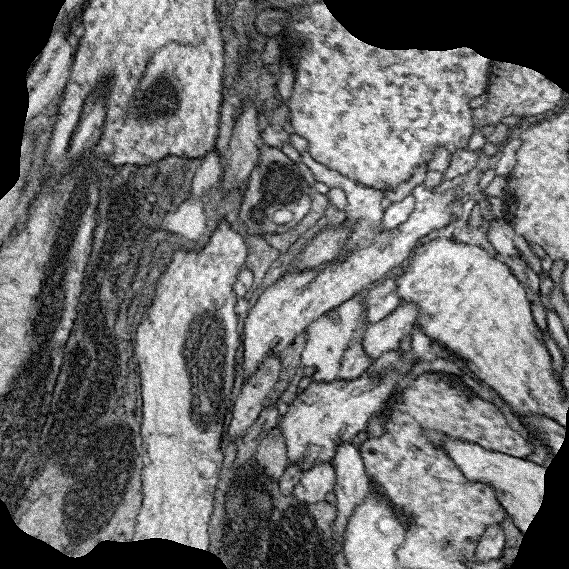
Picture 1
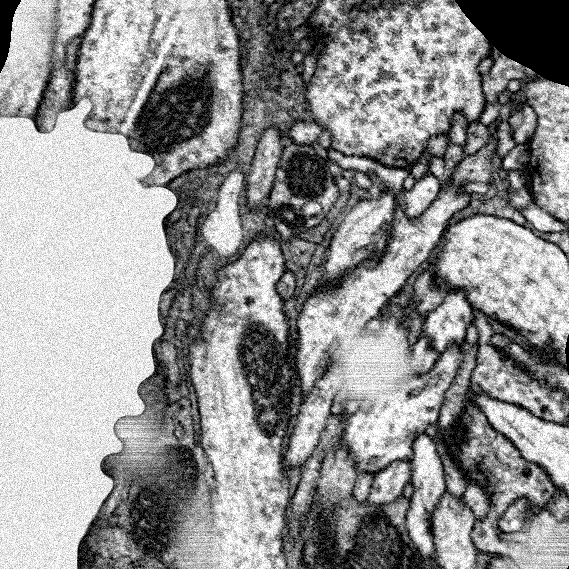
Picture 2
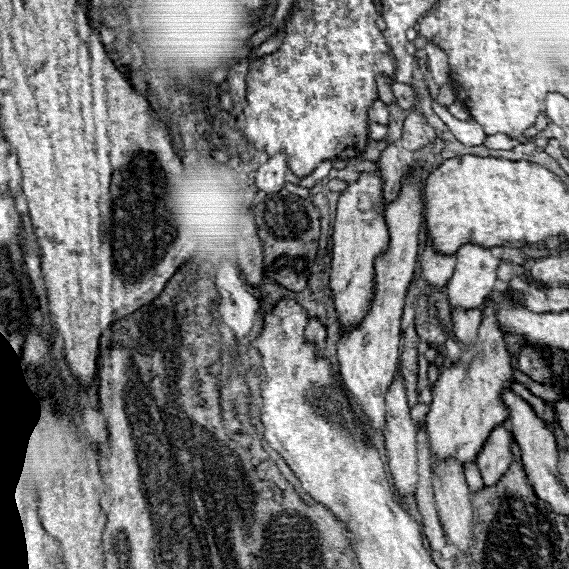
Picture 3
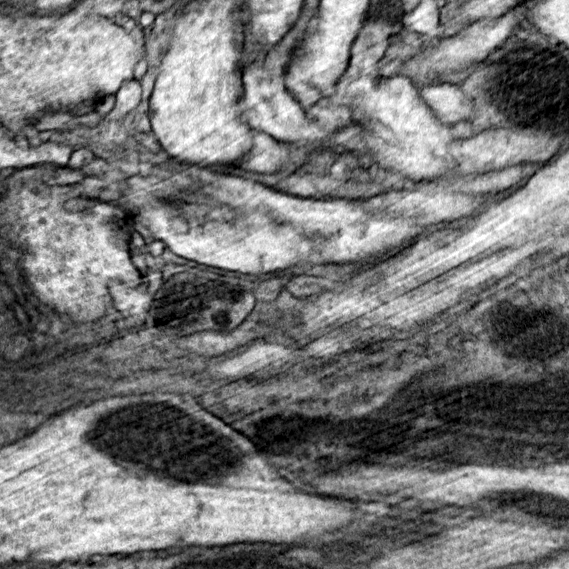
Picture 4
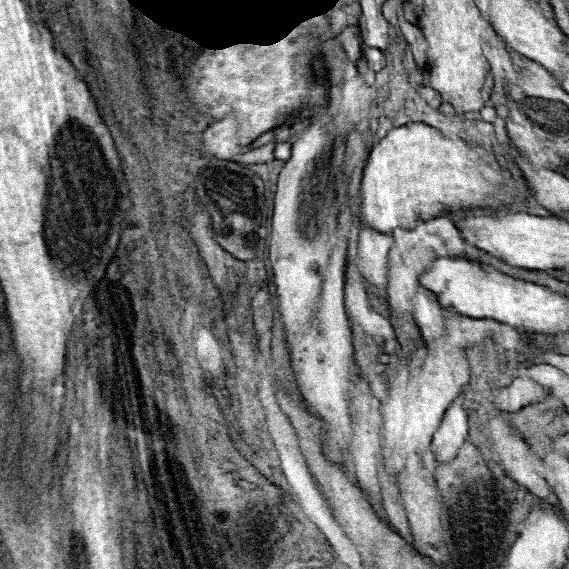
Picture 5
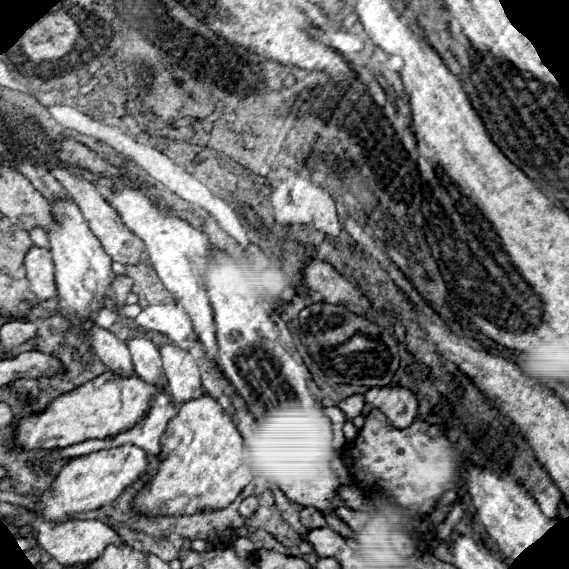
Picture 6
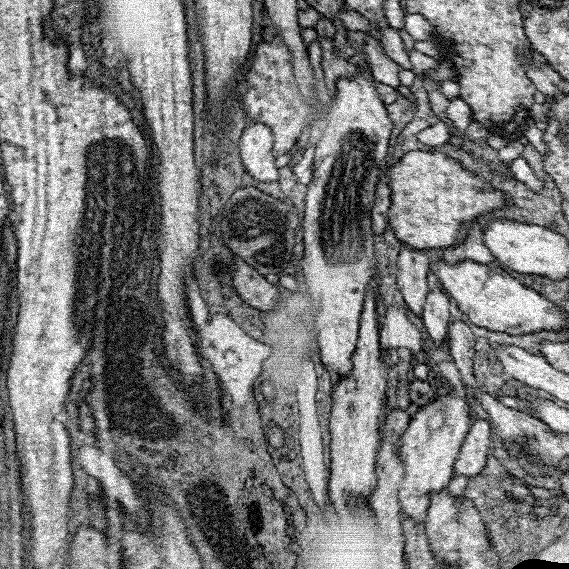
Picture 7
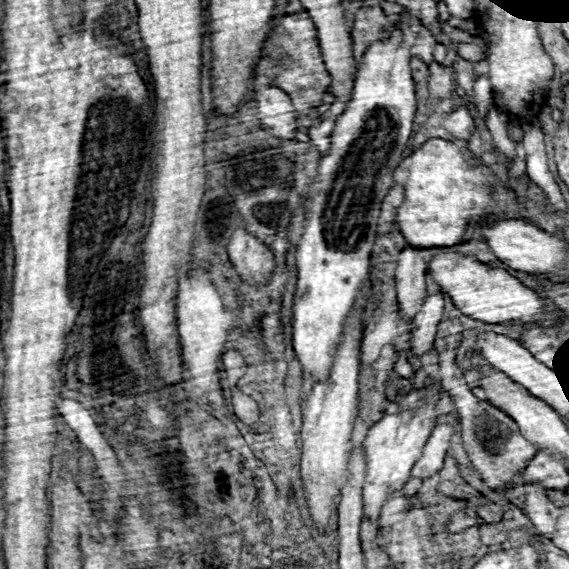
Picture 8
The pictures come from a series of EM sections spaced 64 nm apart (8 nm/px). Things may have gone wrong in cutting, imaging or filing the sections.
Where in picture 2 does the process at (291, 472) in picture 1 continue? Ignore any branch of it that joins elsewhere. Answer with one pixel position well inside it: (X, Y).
(362, 487)

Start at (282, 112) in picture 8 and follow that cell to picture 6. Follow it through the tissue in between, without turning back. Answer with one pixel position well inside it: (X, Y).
(400, 408)

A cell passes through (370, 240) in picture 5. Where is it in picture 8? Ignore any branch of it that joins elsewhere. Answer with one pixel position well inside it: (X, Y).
(412, 274)

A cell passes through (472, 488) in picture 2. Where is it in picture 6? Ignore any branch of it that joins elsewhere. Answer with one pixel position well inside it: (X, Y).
(13, 333)

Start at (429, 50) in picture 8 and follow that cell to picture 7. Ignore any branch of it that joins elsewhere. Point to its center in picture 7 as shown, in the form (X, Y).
(385, 69)

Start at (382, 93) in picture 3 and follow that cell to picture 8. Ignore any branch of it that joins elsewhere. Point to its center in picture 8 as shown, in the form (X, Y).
(371, 23)

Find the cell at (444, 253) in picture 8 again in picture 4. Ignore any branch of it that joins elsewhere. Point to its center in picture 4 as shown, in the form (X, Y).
(316, 69)

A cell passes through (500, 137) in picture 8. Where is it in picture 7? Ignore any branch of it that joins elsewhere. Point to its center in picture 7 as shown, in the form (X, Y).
(478, 133)

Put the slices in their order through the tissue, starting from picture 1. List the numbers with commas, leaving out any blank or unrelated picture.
1, 2, 3, 4, 5, 6, 7, 8

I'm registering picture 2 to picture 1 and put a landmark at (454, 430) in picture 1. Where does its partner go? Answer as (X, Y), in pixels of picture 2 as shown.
(510, 402)

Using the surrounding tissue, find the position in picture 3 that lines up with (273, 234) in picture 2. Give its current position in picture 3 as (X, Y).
(278, 287)

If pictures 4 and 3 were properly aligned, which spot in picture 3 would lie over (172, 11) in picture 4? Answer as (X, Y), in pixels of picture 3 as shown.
(553, 168)

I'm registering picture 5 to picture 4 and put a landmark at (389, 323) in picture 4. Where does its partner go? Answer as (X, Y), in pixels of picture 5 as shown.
(233, 404)

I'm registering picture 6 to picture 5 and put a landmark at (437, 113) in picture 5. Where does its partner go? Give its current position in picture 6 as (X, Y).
(216, 527)

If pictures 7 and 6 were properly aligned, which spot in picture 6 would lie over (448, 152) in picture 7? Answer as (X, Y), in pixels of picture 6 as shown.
(224, 505)

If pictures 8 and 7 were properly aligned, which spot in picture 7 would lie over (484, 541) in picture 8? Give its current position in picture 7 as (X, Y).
(542, 536)

